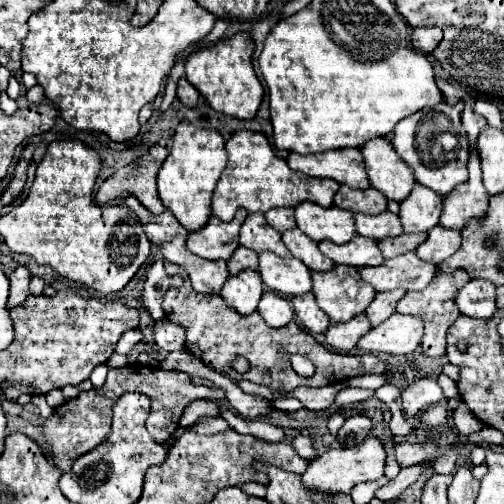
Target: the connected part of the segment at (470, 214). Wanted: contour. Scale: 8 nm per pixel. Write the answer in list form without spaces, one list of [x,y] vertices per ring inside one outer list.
[[[470,152],[468,160],[468,182],[460,184],[450,196],[444,198],[444,210],[440,226],[452,230],[464,230],[470,220],[482,220],[488,212],[488,192],[482,184],[482,170],[478,152]]]

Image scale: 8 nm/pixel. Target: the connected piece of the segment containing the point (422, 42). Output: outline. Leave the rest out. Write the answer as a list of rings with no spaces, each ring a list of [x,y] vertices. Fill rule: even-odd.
[[[416,28],[410,36],[412,40],[412,46],[418,50],[418,52],[424,52],[424,54],[430,54],[432,48],[436,48],[442,40],[442,32],[440,28]]]

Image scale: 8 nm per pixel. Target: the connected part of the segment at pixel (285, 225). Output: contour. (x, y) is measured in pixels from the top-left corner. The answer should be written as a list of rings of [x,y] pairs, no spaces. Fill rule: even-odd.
[[[272,208],[266,216],[266,222],[276,228],[278,232],[286,232],[286,230],[292,230],[296,228],[296,222],[294,222],[294,208]]]

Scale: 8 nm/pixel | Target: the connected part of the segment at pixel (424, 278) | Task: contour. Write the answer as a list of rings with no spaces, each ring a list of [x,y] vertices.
[[[414,252],[384,260],[380,266],[358,268],[360,276],[374,286],[376,292],[386,292],[394,288],[404,290],[424,290],[436,276],[436,266],[420,260]]]

